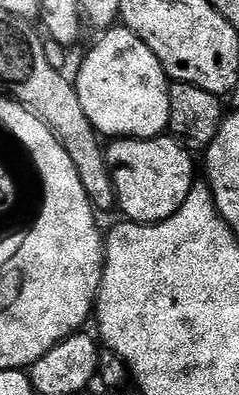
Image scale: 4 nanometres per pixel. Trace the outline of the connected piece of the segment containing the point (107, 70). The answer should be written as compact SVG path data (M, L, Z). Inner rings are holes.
M115 25L103 30L98 44L87 53L78 67L78 79L73 80L84 117L92 121L95 131L107 140L116 139L157 139L167 134L170 126L170 83L166 70L160 65L156 53L136 37L124 25Z

